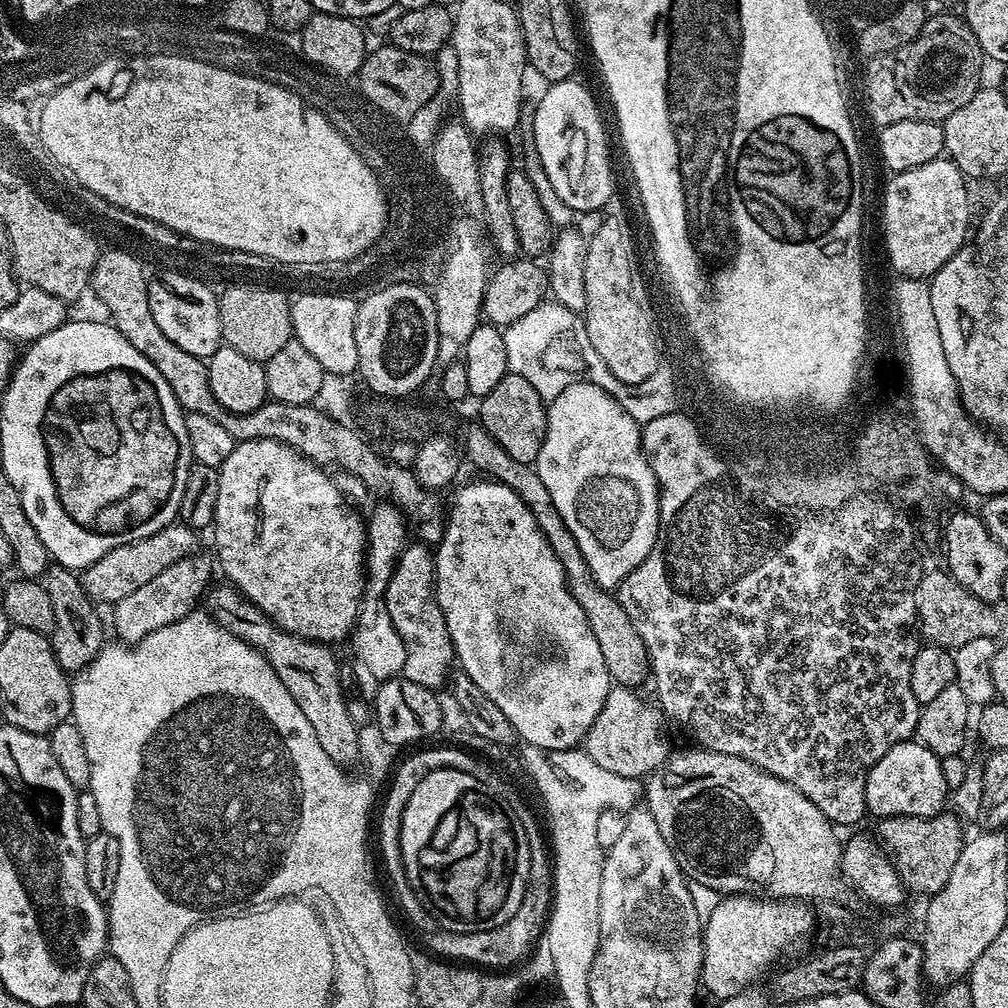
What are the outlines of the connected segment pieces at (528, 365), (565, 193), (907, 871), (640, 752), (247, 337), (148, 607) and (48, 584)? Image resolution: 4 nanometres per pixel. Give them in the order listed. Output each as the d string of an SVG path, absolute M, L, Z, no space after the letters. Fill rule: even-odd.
M545 300L503 329L508 370L529 384L532 376L536 376L540 384L544 384L544 380L556 380L556 384L560 384L560 380L571 380L578 384L580 376L572 376L572 368L584 368L584 360L548 360L548 356L576 356L576 340L580 340L580 356L584 356L584 360L588 360L588 368L592 368L592 360L596 360L596 356L592 356L594 347L583 317L556 301ZM568 348L572 348L572 352L568 352Z
M579 79L549 83L531 113L535 159L550 178L554 192L576 214L600 208L612 196L612 164L608 161L608 140L596 109L596 100L579 84Z
M945 810L930 818L889 816L881 819L879 824L879 843L909 893L921 892L924 898L930 898L950 882L950 870L954 870L954 862L958 862L958 854L962 854L966 843L965 825L959 816Z
M621 684L609 687L606 702L602 702L598 718L594 718L582 741L583 751L598 766L602 766L602 770L610 770L610 774L618 774L631 780L644 778L655 772L670 755L668 740L664 737L665 717L659 707L647 708L636 695L633 689Z
M232 282L223 293L219 293L220 302L220 338L227 347L238 350L238 354L246 354L246 358L266 362L286 346L292 335L292 306L289 297L284 297L276 288L263 288L260 284L244 284Z
M193 553L186 558L179 559L178 562L174 562L172 566L168 566L165 570L162 570L161 574L152 578L145 585L137 590L134 590L129 597L120 599L113 607L114 612L114 626L117 636L123 643L128 645L134 645L142 638L148 637L154 630L161 629L162 626L172 625L176 621L180 621L181 618L186 617L191 613L197 604L195 604L206 594L212 581L212 568L214 572L214 562L209 556L200 556L201 553Z
M55 562L49 563L48 568L43 574L42 583L54 610L56 628L50 634L50 639L54 654L58 658L58 666L62 666L62 670L66 673L78 674L90 662L94 662L94 658L106 644L106 639L104 640L104 624L100 621L99 614L96 613L98 611L97 605L86 594L86 590L80 581L80 576L73 569L63 568L62 565Z

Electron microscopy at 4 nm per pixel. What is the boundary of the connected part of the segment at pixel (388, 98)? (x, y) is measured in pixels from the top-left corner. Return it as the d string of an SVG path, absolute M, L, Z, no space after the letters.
M391 46L373 47L369 51L360 67L359 80L361 97L373 104L392 122L395 120L408 122L418 117L422 106L437 99L440 91L439 74L436 73L435 63L429 57L410 54L410 50Z

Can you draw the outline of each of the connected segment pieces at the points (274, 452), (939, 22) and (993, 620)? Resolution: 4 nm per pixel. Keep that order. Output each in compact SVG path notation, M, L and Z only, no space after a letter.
M242 440L237 443L236 449L226 458L220 468L218 478L218 506L214 521L216 532L216 554L218 568L224 571L223 578L229 585L236 588L246 599L284 631L302 639L312 640L314 643L335 646L339 640L347 641L350 633L356 626L356 615L360 605L360 595L364 589L364 573L366 571L366 524L359 520L350 509L344 505L336 484L331 480L329 473L313 460L307 460L298 450L286 446L277 440Z
M929 15L914 42L869 61L862 84L876 93L866 105L876 126L907 120L943 122L980 91L980 67L986 57L968 21L950 15Z
M929 570L916 587L916 618L918 632L929 644L938 648L955 650L966 646L973 638L996 638L1000 632L1000 616L997 609L985 600L974 598L947 571Z

